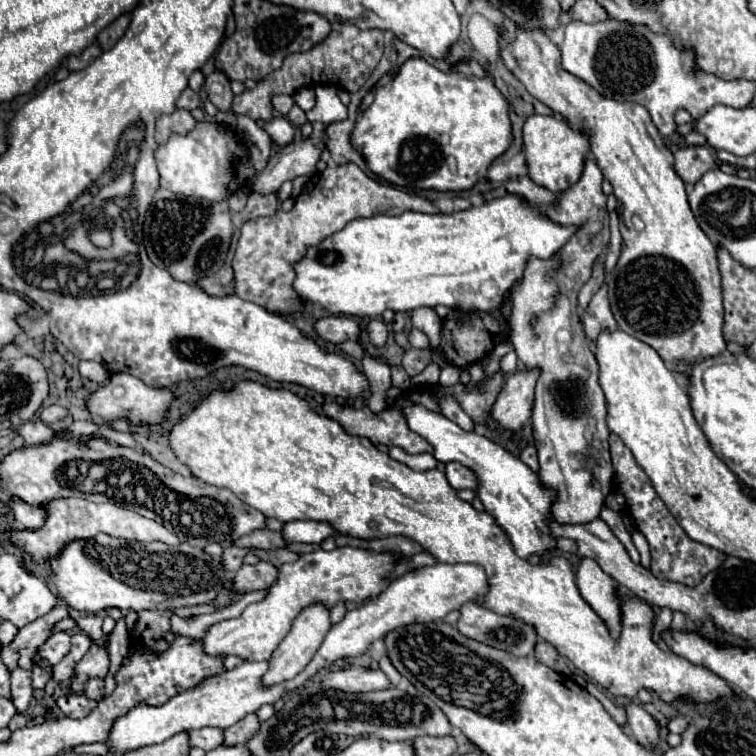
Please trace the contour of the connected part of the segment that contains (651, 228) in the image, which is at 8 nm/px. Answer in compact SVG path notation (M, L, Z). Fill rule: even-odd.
M500 27L500 59L506 69L512 71L522 85L528 89L532 97L546 103L554 113L564 115L572 127L590 131L590 147L592 157L606 181L610 181L614 189L614 197L618 201L620 215L620 233L622 233L622 253L620 259L606 279L610 309L620 325L620 329L646 345L650 345L666 363L668 369L676 367L680 357L690 361L706 359L718 355L726 349L726 341L722 337L722 287L720 287L720 271L716 261L716 245L706 237L706 233L696 223L696 217L686 201L686 187L680 175L674 169L674 155L666 147L666 139L658 135L650 113L640 103L618 103L616 99L606 99L598 95L594 87L582 83L576 75L570 75L560 61L560 49L548 39L544 31L526 31L526 27L516 27L516 35L510 37L506 27ZM632 217L640 217L644 221L644 229L636 231L632 225Z

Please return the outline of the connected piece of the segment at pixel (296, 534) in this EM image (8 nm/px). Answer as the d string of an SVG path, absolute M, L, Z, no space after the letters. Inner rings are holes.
M290 521L282 529L288 543L322 543L326 537L334 535L330 523L322 521Z

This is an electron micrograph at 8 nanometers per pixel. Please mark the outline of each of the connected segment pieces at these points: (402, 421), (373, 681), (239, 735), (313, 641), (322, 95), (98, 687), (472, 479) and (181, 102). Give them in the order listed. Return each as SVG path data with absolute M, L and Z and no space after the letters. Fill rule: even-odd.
M336 401L324 403L324 415L336 419L338 423L344 425L344 429L352 435L362 435L368 437L374 445L382 443L382 445L398 445L402 447L406 453L434 453L434 447L430 447L430 443L426 443L426 439L422 439L420 435L414 435L414 431L410 431L410 427L406 427L406 415L402 415L402 407L386 407L380 413L372 413L368 407L352 407L352 405L340 405Z
M364 667L324 671L322 683L326 687L340 689L346 693L362 693L362 691L374 691L374 689L390 687L388 677L380 669L364 669Z
M254 713L246 715L244 719L240 719L238 723L234 723L232 727L228 727L224 731L224 745L226 747L236 747L236 745L244 745L252 735L258 733L260 721Z
M312 605L312 607L306 607L298 617L296 621L292 623L292 629L288 631L288 635L280 641L280 645L276 647L276 651L272 653L272 657L268 659L268 671L266 675L262 677L262 685L264 687L272 687L272 685L278 685L278 683L284 683L284 681L290 681L294 679L298 673L302 673L306 669L306 665L310 663L310 659L314 657L314 653L318 651L320 643L324 641L328 629L330 629L330 619L328 619L330 611L322 605Z
M318 85L316 87L316 107L308 111L308 121L310 123L334 123L334 121L344 121L348 117L346 107L336 95L334 87L328 85Z
M90 679L86 689L84 689L84 695L88 699L94 699L94 701L102 701L104 699L104 681L102 679Z
M448 463L446 479L454 489L478 489L478 475L474 475L470 467L462 467L462 463Z
M190 87L184 89L182 95L180 95L178 101L176 101L176 107L178 107L178 109L186 109L186 111L192 111L192 109L200 107L200 97L198 97L198 93L194 93Z

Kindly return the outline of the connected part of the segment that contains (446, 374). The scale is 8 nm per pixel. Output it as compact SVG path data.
M448 365L441 370L439 380L441 380L441 384L455 384L459 382L460 372L458 367Z

